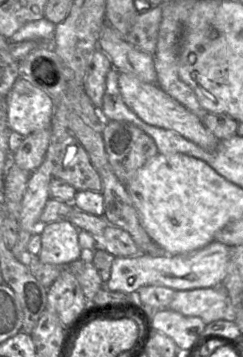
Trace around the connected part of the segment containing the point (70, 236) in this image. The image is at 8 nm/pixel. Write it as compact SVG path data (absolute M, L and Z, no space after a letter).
M69 220L42 224L36 231L41 235L42 247L38 259L45 264L66 266L86 255L79 245L79 229Z

